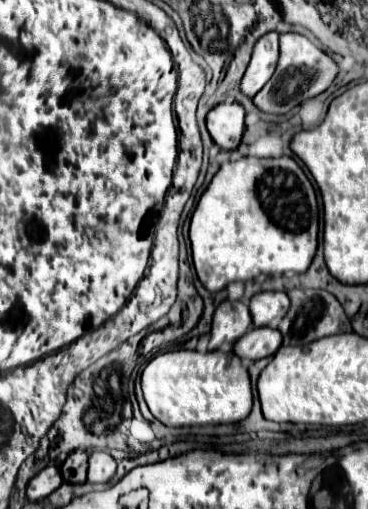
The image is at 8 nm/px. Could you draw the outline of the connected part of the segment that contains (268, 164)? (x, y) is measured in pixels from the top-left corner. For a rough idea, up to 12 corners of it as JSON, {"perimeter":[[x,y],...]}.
{"perimeter":[[287,155],[223,163],[191,217],[199,281],[305,273],[317,195]]}

